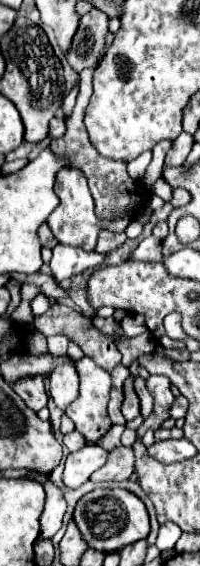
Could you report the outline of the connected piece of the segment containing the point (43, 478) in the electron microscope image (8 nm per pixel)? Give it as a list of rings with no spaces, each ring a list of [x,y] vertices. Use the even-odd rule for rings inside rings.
[[[32,473],[30,479],[42,483],[46,489],[46,507],[40,517],[40,537],[52,537],[60,529],[62,517],[66,511],[66,501],[64,501],[62,489],[54,487],[50,481],[50,475],[44,475],[44,473]]]

